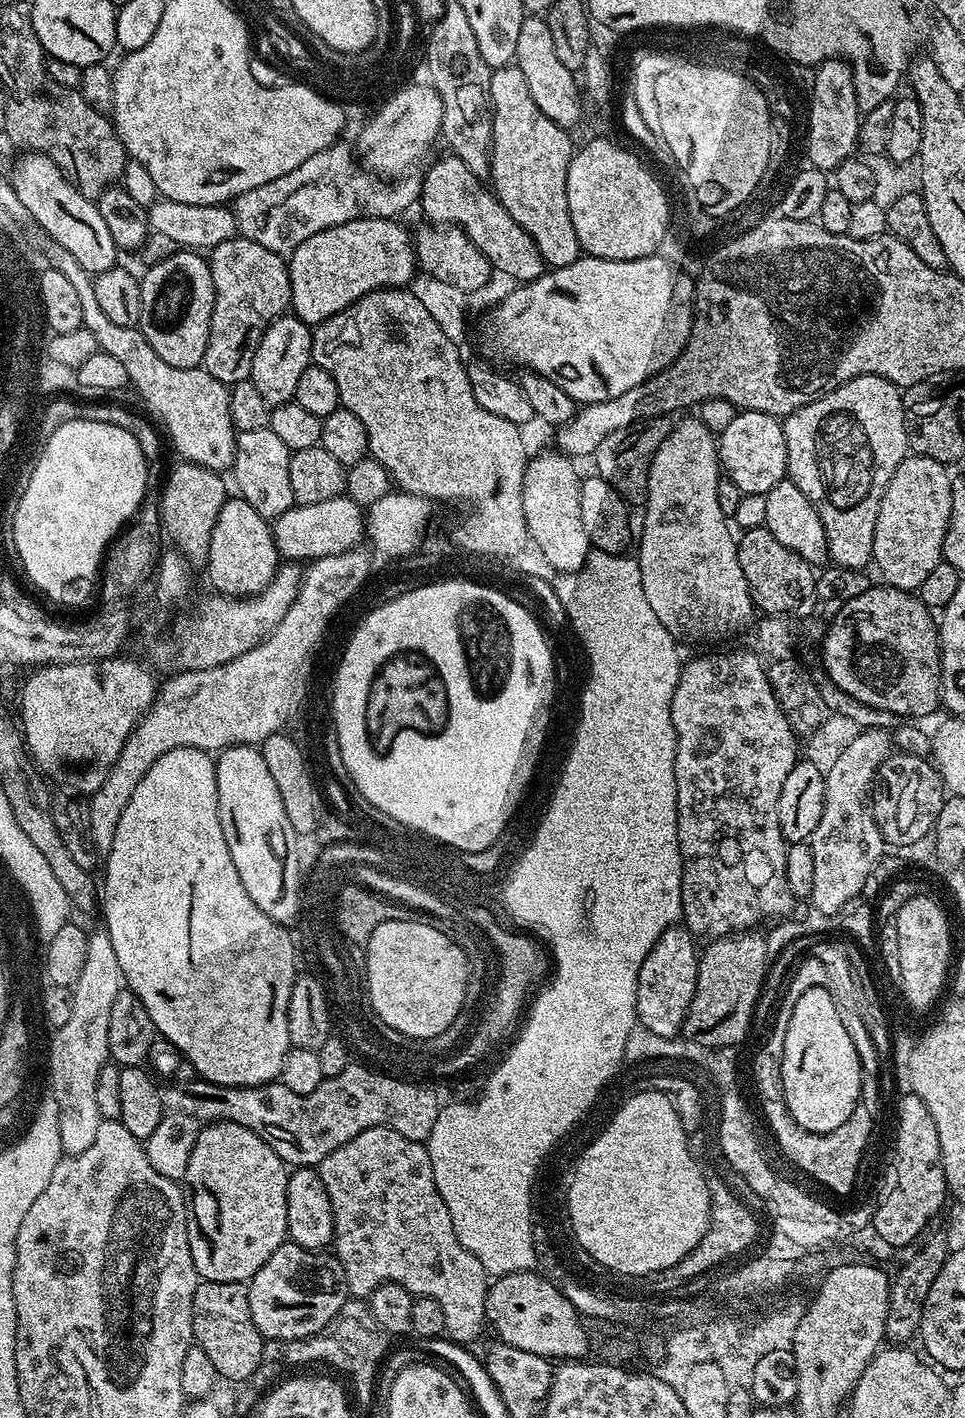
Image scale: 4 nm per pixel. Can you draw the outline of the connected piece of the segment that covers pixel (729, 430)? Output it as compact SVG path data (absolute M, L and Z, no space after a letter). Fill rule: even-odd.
M741 411L718 436L720 462L727 479L734 481L745 494L763 496L778 481L785 479L788 470L788 451L784 425L777 417L761 412Z

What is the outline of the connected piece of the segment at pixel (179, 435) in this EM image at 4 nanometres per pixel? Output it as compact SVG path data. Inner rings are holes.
M49 243L46 257L51 267L56 268L74 286L82 305L82 322L94 338L98 338L101 352L112 355L122 366L126 366L129 385L148 403L151 415L164 423L163 431L166 440L172 443L181 461L209 468L212 472L223 473L231 469L236 453L236 428L230 418L229 385L218 382L214 374L210 374L203 366L198 368L175 368L170 362L162 362L158 354L154 354L154 346L146 342L139 327L118 326L118 322L110 322L106 313L98 306L98 298L94 295L94 276L78 263L78 258L70 254L62 246Z

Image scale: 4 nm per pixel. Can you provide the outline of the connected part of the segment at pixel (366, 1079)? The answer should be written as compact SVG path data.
M351 1064L342 1074L324 1079L314 1094L294 1094L294 1090L279 1082L253 1088L231 1088L211 1084L203 1078L193 1081L192 1092L188 1088L163 1089L162 1118L154 1134L143 1141L150 1166L154 1166L158 1174L177 1182L184 1179L184 1164L172 1164L172 1152L188 1153L201 1130L217 1120L232 1120L246 1126L289 1166L318 1166L326 1154L334 1154L338 1146L350 1142L350 1138L362 1134L362 1130L385 1124L413 1140L425 1136L436 1116L435 1100L429 1092L361 1072Z

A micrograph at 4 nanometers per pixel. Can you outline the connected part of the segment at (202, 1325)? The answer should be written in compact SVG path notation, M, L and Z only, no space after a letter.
M205 1280L196 1287L194 1306L192 1307L192 1335L194 1344L206 1352L213 1363L217 1377L228 1380L248 1380L260 1366L265 1363L263 1346L265 1337L260 1335L258 1326L254 1326L254 1318L250 1314L250 1298L244 1284L234 1282L214 1282Z

